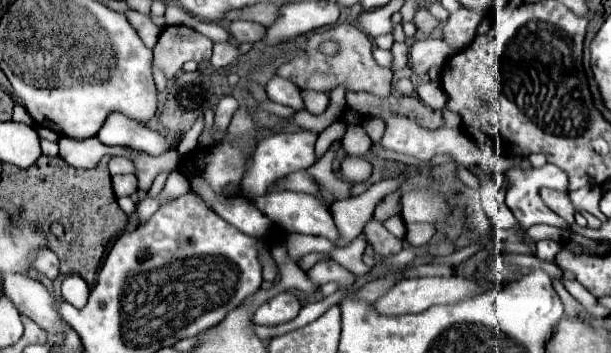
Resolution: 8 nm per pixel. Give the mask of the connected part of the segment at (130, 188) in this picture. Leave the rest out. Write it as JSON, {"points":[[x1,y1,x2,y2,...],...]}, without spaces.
{"points":[[115,175,113,191,117,197,131,197,137,193,137,177,135,175]]}

